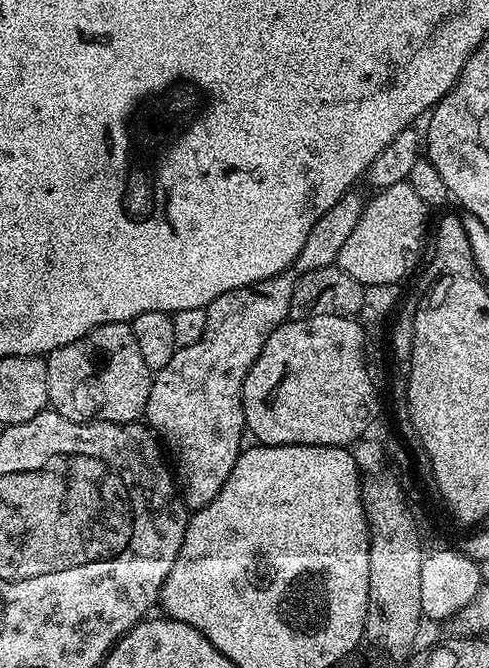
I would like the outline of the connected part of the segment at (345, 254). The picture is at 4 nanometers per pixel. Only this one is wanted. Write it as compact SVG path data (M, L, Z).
M406 182L379 189L375 195L373 200L371 197L365 203L362 218L358 218L358 226L354 226L350 238L346 238L342 254L338 254L336 264L342 270L346 270L350 278L365 286L376 283L400 284L403 276L420 260L420 247L424 244L424 227L428 224L430 209L422 202L422 198L418 198L418 194L414 194L414 186Z

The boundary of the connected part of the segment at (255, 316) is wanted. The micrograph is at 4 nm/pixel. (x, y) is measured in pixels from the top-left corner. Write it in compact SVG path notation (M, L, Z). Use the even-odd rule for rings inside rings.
M288 274L271 276L259 280L253 287L230 290L214 298L214 302L210 302L206 309L206 330L202 338L192 344L177 347L174 358L170 358L170 362L166 362L166 366L162 366L162 370L153 375L150 398L144 411L146 424L162 441L174 465L174 476L178 481L180 494L189 509L205 508L213 500L228 480L228 475L234 470L234 462L241 454L239 443L246 427L244 379L250 366L254 366L258 354L262 354L266 338L270 338L276 327L289 319L288 311L296 285L296 280L290 277Z

